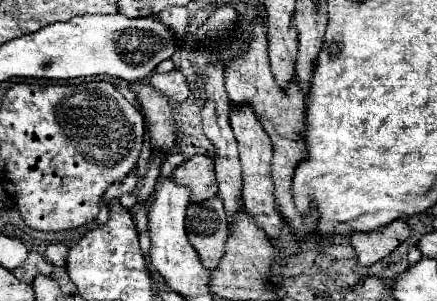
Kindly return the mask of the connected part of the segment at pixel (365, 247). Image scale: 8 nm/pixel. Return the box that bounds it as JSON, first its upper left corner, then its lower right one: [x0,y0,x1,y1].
[351,221,409,265]

